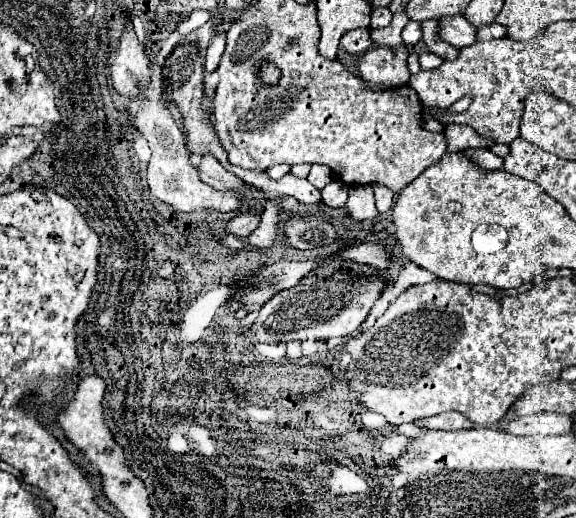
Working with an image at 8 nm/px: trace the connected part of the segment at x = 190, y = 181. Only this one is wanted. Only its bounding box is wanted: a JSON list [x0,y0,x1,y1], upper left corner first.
[127,88,241,212]

